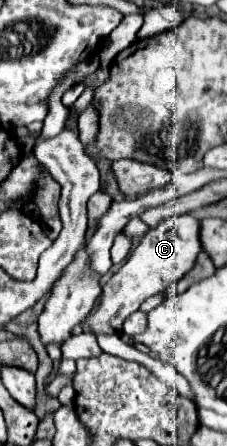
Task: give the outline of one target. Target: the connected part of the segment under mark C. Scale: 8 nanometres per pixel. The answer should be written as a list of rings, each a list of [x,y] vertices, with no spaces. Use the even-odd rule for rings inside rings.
[[[174,214],[168,220],[162,220],[156,228],[150,228],[140,244],[132,250],[126,264],[102,286],[96,310],[92,310],[86,320],[82,320],[82,330],[100,334],[122,334],[122,322],[138,310],[138,306],[154,296],[164,292],[164,288],[178,278],[182,278],[196,262],[200,246],[200,222],[192,214]]]

